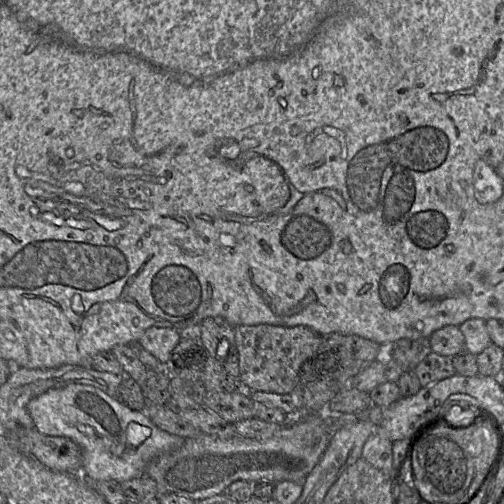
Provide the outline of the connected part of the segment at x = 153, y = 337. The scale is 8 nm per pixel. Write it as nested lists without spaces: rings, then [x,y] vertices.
[[[151,327],[144,332],[138,340],[138,344],[161,363],[167,363],[179,341],[180,335],[177,330],[166,327]]]

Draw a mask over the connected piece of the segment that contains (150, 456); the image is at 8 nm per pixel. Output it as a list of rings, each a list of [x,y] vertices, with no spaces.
[[[67,384],[34,397],[27,404],[35,428],[43,435],[62,436],[77,443],[83,452],[82,474],[92,480],[119,483],[145,475],[148,465],[159,456],[180,448],[185,438],[158,428],[144,411],[135,411],[104,391],[85,384]]]

